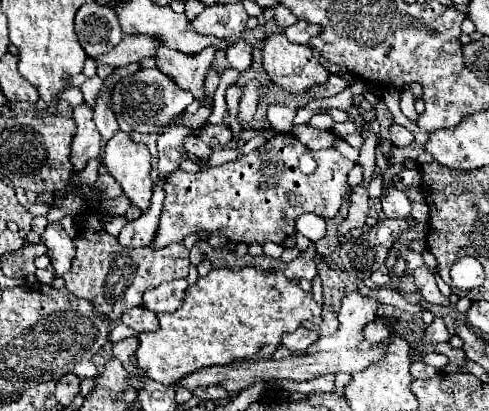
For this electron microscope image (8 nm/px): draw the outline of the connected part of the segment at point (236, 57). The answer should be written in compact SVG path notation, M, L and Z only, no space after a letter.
M238 40L226 48L226 60L232 68L244 72L252 62L252 46L244 40Z

